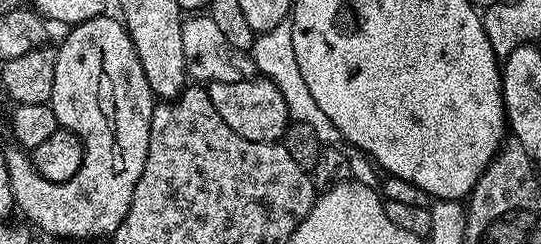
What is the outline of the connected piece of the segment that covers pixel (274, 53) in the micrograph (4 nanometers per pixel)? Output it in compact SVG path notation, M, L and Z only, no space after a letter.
M286 19L276 27L271 27L271 31L256 34L251 56L257 73L266 81L275 83L275 87L279 87L279 92L283 95L283 103L287 103L287 111L293 121L312 127L315 135L319 135L322 146L342 144L341 132L337 130L335 123L331 123L331 119L327 119L327 115L323 115L323 110L319 108L319 103L315 103L310 89L307 88L307 82L299 71L299 62L295 59L295 46L291 39L291 20Z

